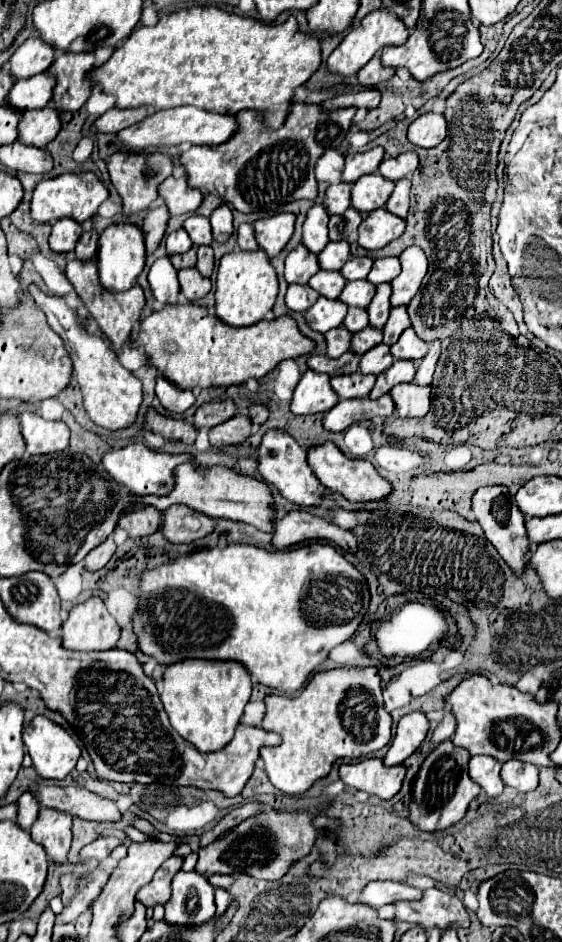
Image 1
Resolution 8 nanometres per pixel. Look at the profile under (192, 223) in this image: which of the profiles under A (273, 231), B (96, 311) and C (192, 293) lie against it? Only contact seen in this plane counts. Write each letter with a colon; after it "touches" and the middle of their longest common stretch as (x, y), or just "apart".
A: apart
B: apart
C: apart

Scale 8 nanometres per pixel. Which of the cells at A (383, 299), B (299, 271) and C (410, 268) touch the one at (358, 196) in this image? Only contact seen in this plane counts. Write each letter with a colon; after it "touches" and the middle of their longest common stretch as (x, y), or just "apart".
A: apart
B: apart
C: apart

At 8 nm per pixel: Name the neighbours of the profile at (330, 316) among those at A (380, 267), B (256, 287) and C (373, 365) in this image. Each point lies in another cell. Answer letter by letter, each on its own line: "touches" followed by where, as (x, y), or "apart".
A: apart
B: apart
C: apart

